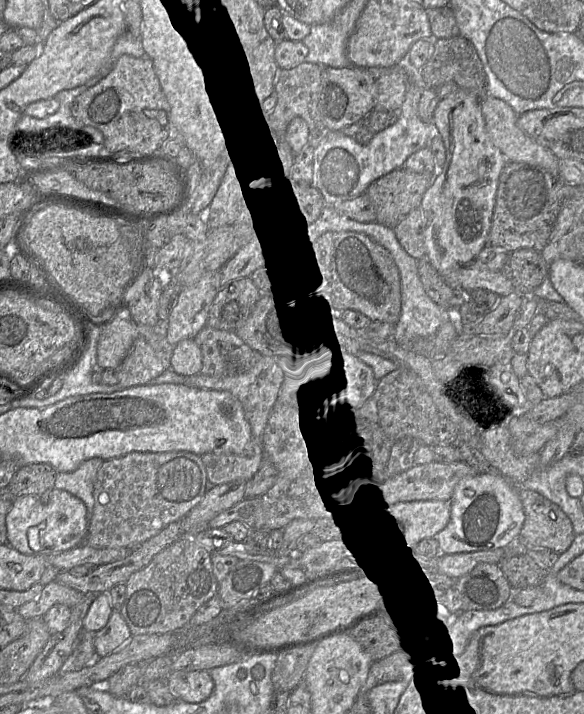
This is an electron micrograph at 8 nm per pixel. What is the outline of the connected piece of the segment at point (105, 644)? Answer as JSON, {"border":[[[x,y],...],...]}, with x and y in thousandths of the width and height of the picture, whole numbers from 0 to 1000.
{"border":[[[193,853],[183,874],[161,887],[161,906],[166,922],[185,919],[224,892],[224,884],[205,856]]]}

